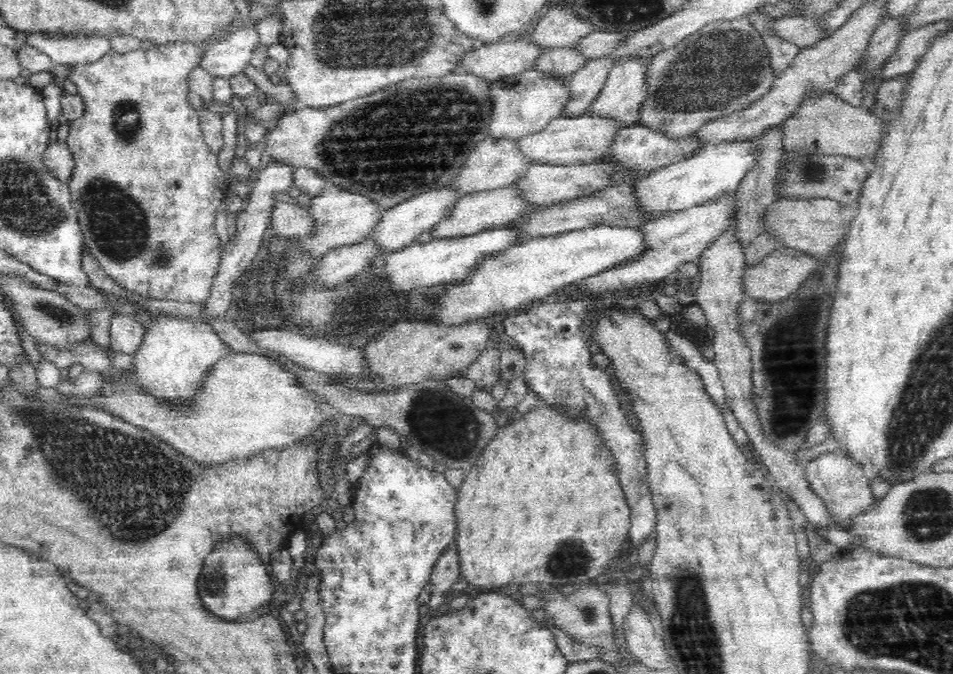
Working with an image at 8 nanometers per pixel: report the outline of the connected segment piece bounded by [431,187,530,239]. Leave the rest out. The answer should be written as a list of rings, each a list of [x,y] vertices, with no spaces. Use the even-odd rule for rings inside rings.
[[[512,187],[482,191],[470,195],[464,194],[454,204],[452,212],[446,214],[446,218],[442,218],[441,222],[438,222],[438,225],[431,229],[432,236],[437,239],[449,239],[474,236],[480,232],[500,229],[508,225],[510,220],[514,220],[518,214],[522,214],[526,210],[526,206],[529,205],[518,197],[518,191]]]

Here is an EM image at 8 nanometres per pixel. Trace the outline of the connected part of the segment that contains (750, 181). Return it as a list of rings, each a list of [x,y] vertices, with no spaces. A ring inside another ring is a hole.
[[[776,124],[772,128],[768,128],[762,136],[754,141],[752,148],[752,168],[742,176],[740,184],[734,191],[737,199],[736,218],[738,221],[738,238],[744,247],[750,243],[762,232],[763,221],[762,214],[766,210],[766,206],[770,206],[770,202],[777,200],[777,192],[775,186],[775,177],[778,175],[778,160],[783,154],[783,124]]]

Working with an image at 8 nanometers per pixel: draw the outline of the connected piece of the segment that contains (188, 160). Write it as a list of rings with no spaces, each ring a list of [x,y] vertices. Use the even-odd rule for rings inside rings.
[[[187,40],[168,42],[168,44],[152,46],[148,49],[139,47],[132,51],[126,50],[125,54],[119,54],[110,48],[102,58],[88,64],[74,65],[70,71],[70,81],[78,88],[78,95],[82,97],[85,104],[83,115],[78,120],[70,122],[66,140],[75,158],[74,172],[69,180],[69,187],[85,246],[88,253],[98,261],[98,265],[112,280],[144,298],[175,300],[176,302],[206,302],[206,298],[210,296],[212,280],[214,280],[220,260],[220,238],[215,230],[214,220],[218,207],[224,202],[222,191],[227,188],[228,181],[219,165],[218,156],[210,152],[206,141],[202,138],[200,120],[190,118],[196,110],[188,101],[190,93],[187,78],[190,70],[198,66],[200,52],[202,49],[197,43]]]

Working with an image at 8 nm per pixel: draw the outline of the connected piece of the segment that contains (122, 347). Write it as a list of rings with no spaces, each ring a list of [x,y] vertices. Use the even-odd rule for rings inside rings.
[[[114,314],[111,319],[109,334],[111,346],[118,352],[132,356],[144,338],[144,327],[142,327],[141,319],[121,314]]]

